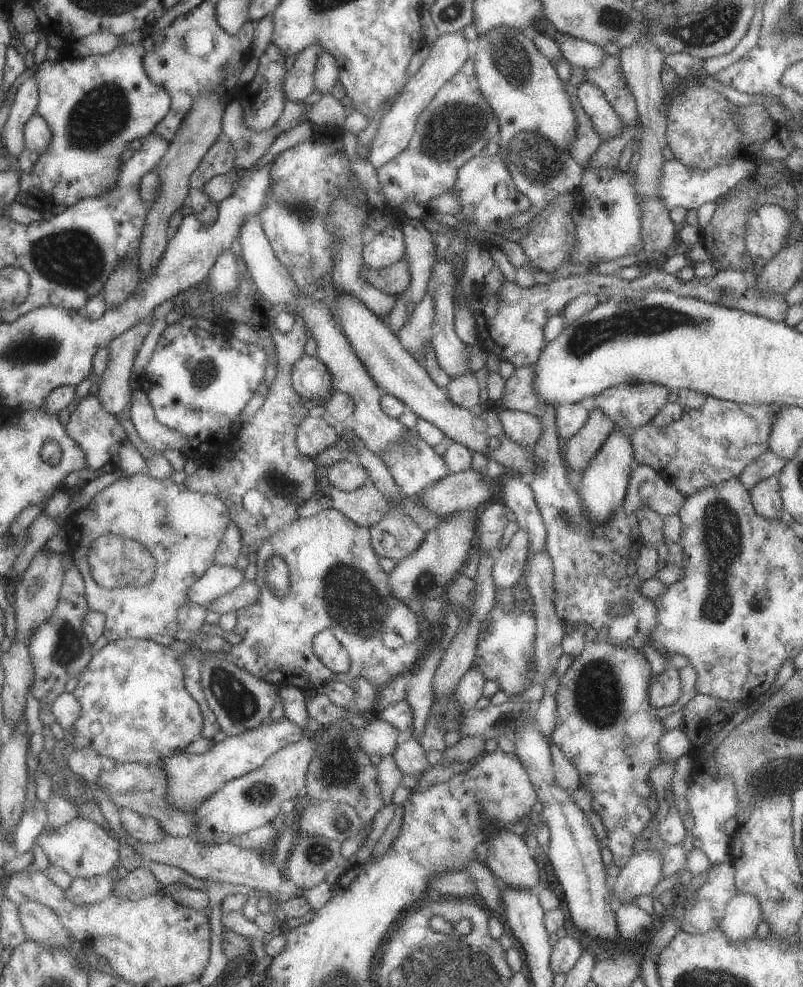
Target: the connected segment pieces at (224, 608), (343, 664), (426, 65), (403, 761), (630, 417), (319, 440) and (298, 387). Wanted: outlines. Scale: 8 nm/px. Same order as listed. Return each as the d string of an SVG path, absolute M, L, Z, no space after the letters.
M245 581L229 593L209 602L207 610L217 612L219 615L236 612L245 606L251 606L253 602L257 602L257 598L259 598L259 584L255 581Z
M329 630L319 632L311 642L313 655L321 660L325 668L331 670L333 673L343 673L350 666L348 656L335 641L333 634Z
M462 31L449 32L435 40L435 44L430 46L431 50L427 59L421 64L419 70L408 78L403 90L395 98L393 108L381 118L379 128L377 128L377 132L371 140L371 146L369 146L369 156L367 156L367 161L373 166L373 170L379 170L381 166L385 166L389 160L393 160L405 149L413 135L415 122L417 122L419 114L425 110L425 106L429 104L429 100L435 95L435 92L445 82L448 82L449 78L467 60L467 40L461 36Z
M411 735L401 737L397 748L390 756L401 774L416 775L420 778L421 774L430 768L423 748L417 743L417 740L411 738Z
M651 383L616 385L595 394L595 410L603 412L615 430L630 431L647 422L668 402L670 390Z
M303 416L295 426L295 447L303 457L313 459L325 448L340 441L339 428L327 424L322 418Z
M302 355L301 358L297 358L291 364L289 376L293 392L303 401L324 398L324 402L327 402L332 395L331 376L323 362L315 356Z

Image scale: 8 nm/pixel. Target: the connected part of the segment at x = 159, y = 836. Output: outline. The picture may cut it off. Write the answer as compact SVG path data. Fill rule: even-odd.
M119 809L119 818L125 834L138 842L145 844L155 844L165 838L165 833L161 826L149 816L139 816L133 809Z

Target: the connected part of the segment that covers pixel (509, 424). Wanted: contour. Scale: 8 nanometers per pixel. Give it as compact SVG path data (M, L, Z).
M495 406L493 409L497 422L506 437L518 446L531 448L541 435L539 420L530 413Z

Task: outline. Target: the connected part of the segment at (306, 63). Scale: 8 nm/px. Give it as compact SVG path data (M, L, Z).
M311 44L298 53L291 70L286 72L282 81L282 93L286 98L299 103L301 98L307 98L312 93L315 60L319 52L323 52L323 48Z

